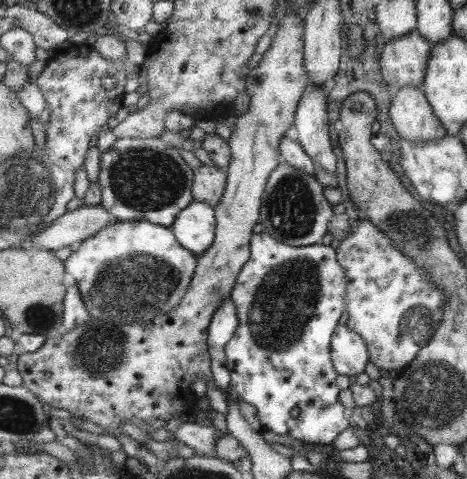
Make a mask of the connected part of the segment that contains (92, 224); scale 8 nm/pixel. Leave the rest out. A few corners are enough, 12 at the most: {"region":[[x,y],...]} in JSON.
{"region":[[83,204],[30,242],[77,247],[114,222],[102,204]]}

